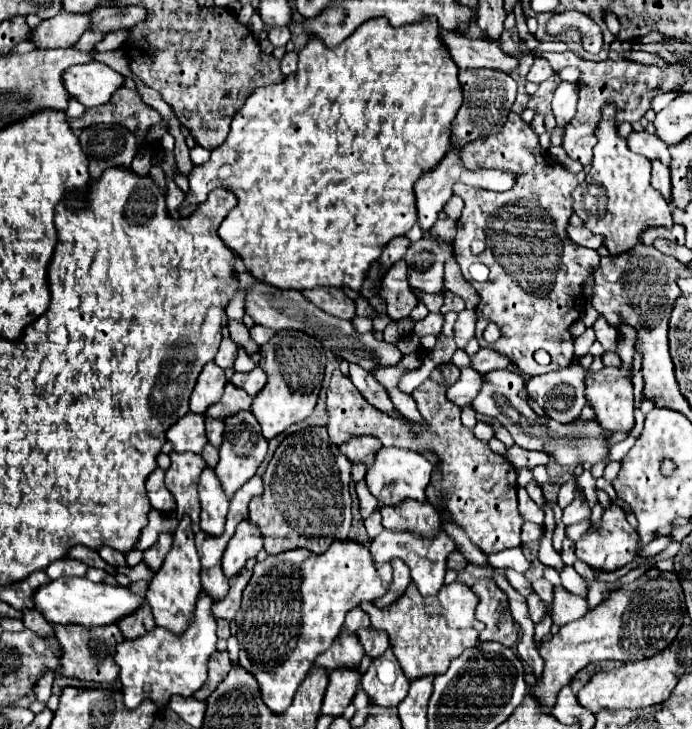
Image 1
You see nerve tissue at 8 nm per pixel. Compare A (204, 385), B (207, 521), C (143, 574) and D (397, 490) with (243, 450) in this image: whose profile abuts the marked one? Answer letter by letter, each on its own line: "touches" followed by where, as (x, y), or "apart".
A: apart
B: touches (220, 484)
C: apart
D: apart

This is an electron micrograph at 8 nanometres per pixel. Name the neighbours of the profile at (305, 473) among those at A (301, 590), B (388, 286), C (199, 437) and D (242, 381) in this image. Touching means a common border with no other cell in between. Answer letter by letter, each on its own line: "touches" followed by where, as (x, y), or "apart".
A: touches (309, 550)
B: apart
C: apart
D: apart

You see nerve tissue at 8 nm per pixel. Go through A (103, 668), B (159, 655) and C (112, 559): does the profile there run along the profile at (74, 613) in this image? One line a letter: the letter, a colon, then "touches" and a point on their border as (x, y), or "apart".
A: touches (83, 625)
B: apart
C: apart

